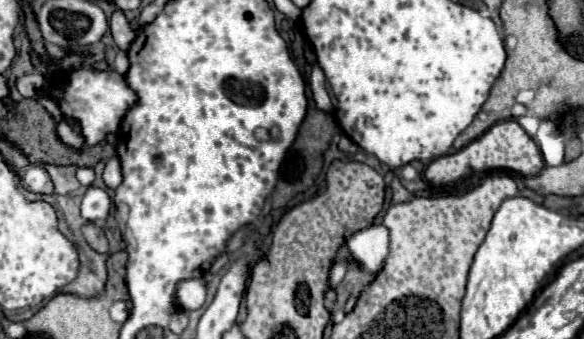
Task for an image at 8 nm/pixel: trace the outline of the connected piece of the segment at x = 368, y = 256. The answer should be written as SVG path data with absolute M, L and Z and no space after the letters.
M379 224L379 226L369 226L357 234L353 234L347 240L347 246L355 258L355 262L371 272L377 274L387 258L387 248L389 248L389 228Z

